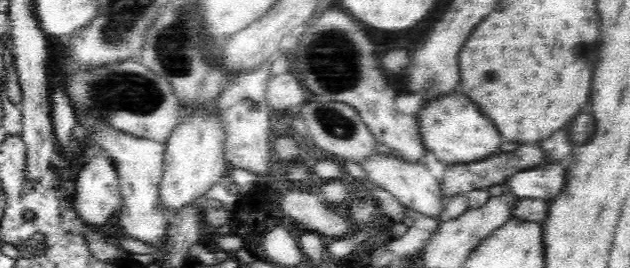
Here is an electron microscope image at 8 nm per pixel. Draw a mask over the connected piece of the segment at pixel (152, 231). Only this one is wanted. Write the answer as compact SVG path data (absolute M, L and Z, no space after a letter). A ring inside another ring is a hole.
M104 123L92 127L92 137L94 145L108 153L108 157L114 161L118 173L118 183L122 189L122 205L118 211L118 219L122 231L142 243L158 247L170 227L166 221L168 211L160 205L160 183L164 177L164 145L160 141L118 133Z

